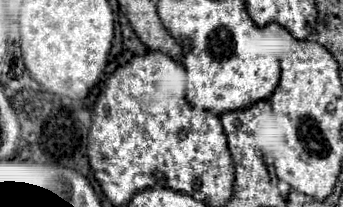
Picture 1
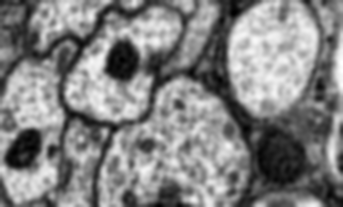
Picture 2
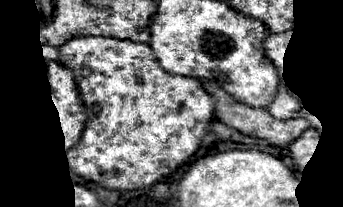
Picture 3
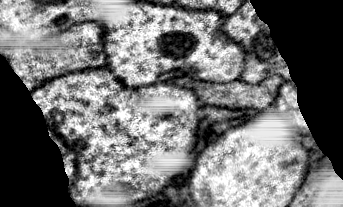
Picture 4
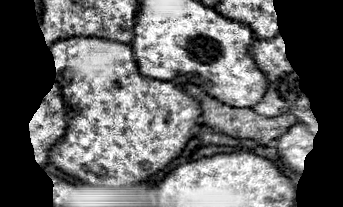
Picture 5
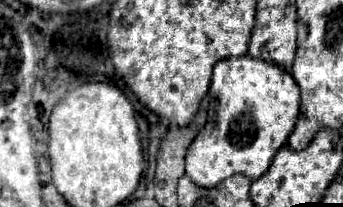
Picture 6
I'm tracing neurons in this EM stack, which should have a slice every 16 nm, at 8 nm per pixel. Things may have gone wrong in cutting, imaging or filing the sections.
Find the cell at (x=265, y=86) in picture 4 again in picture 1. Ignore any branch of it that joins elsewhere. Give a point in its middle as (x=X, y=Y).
(x=138, y=7)

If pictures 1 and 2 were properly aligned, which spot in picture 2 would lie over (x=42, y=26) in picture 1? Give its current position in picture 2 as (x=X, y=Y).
(x=296, y=48)

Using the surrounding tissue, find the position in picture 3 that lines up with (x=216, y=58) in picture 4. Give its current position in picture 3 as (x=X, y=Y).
(x=248, y=74)

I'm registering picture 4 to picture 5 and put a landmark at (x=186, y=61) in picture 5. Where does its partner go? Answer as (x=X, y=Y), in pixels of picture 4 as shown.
(x=162, y=61)

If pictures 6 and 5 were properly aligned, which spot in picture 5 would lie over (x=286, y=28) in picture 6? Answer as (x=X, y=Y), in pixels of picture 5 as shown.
(x=102, y=5)

